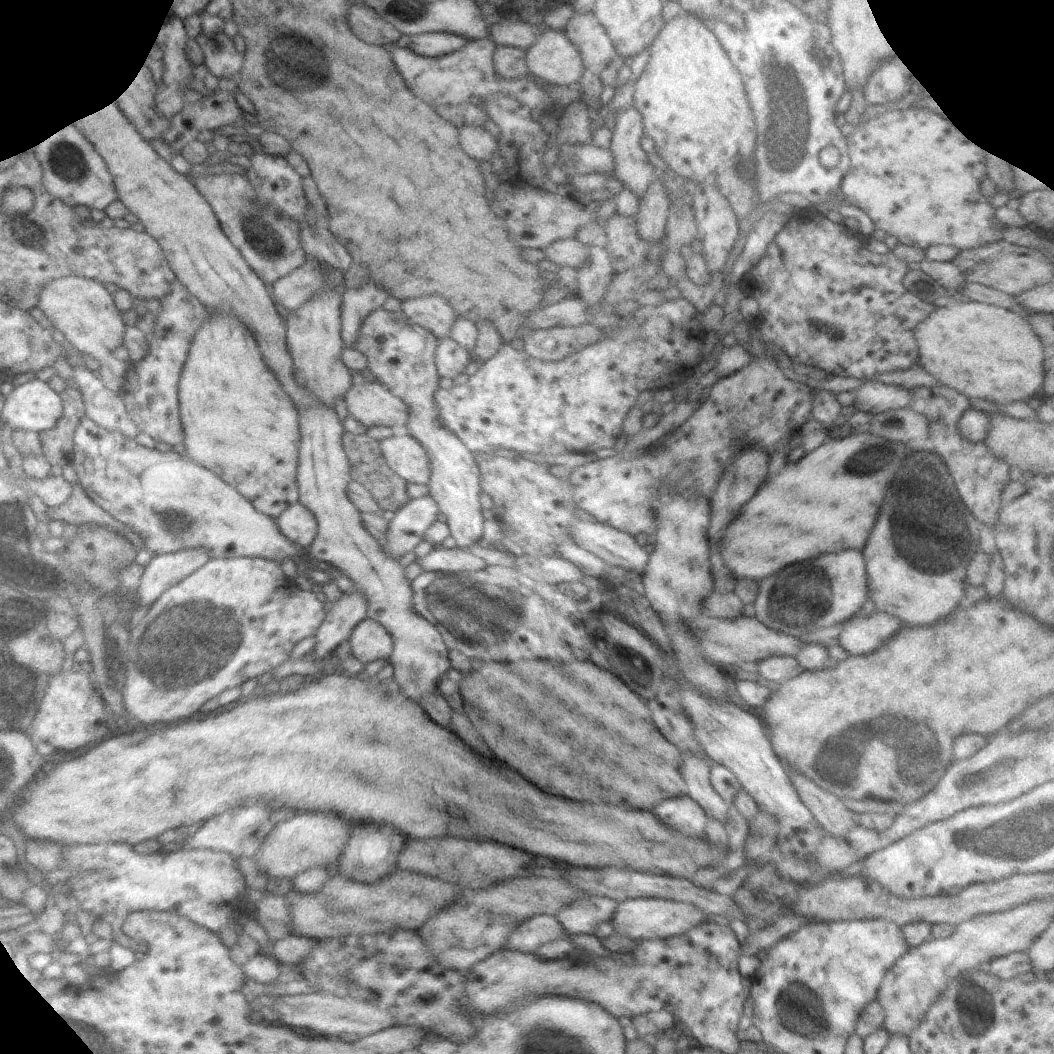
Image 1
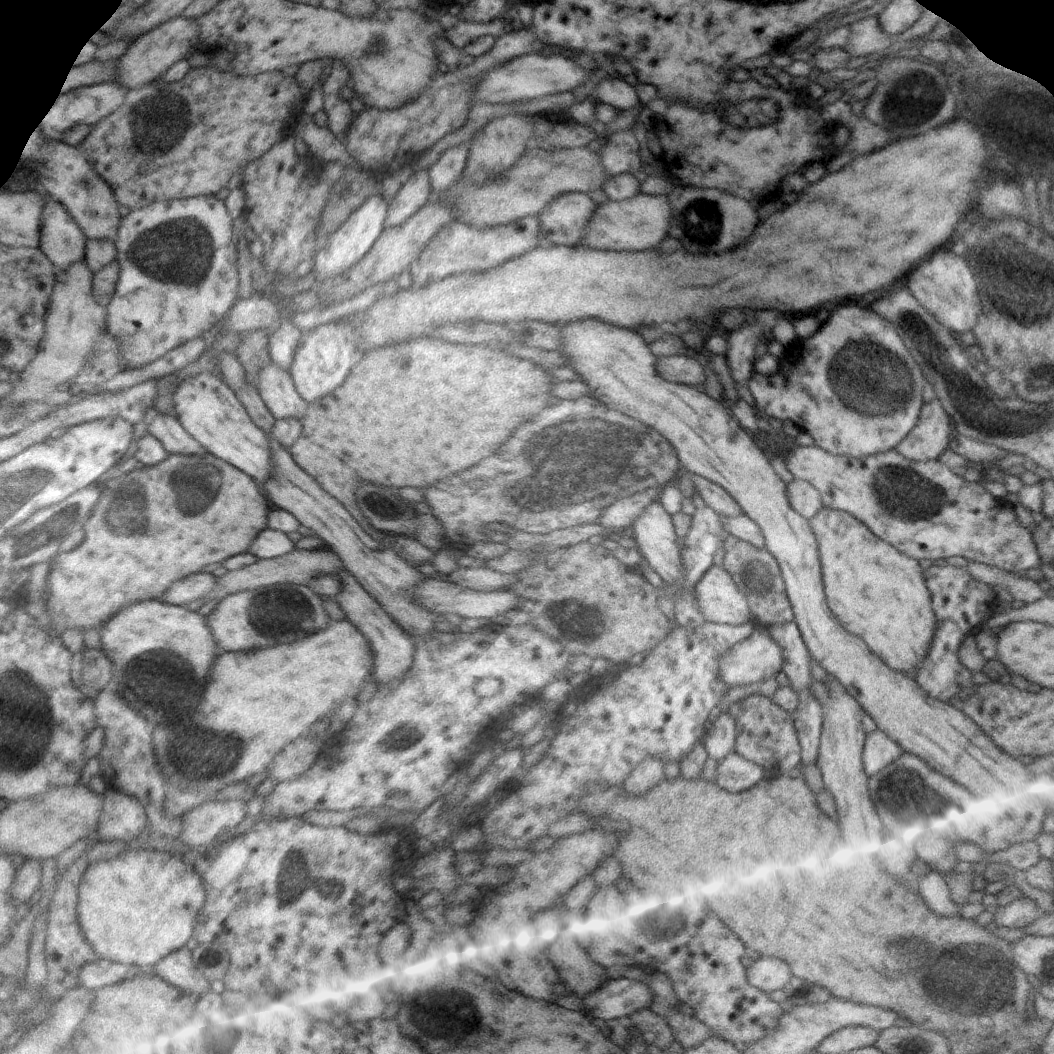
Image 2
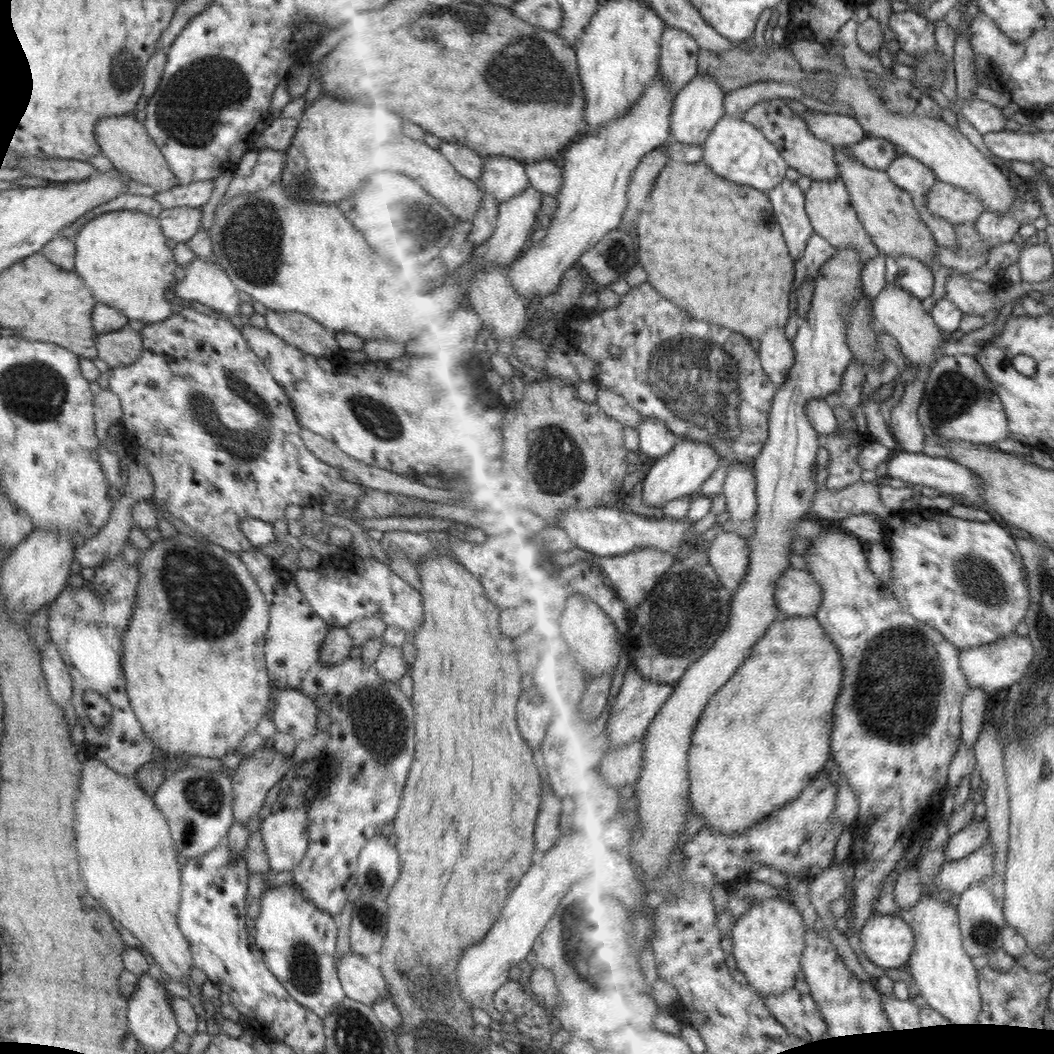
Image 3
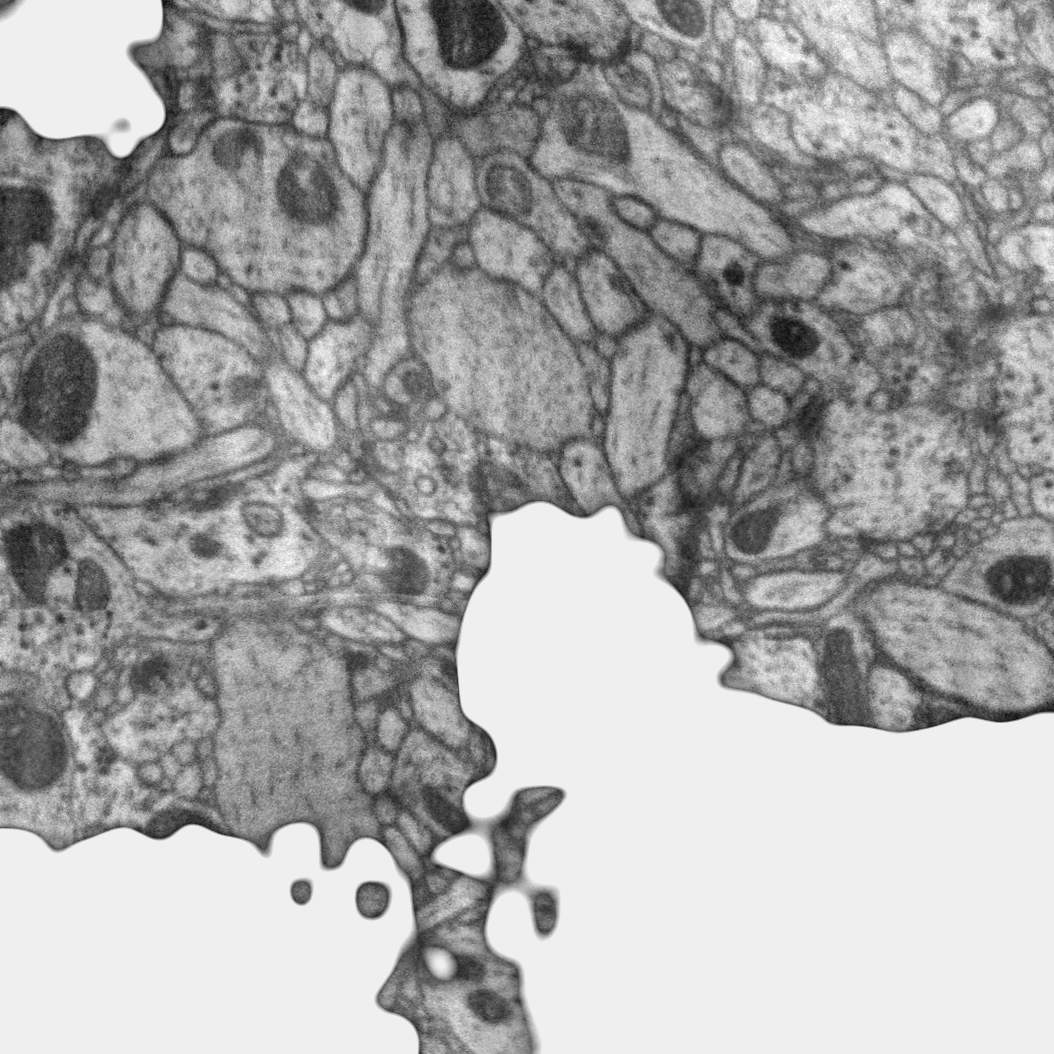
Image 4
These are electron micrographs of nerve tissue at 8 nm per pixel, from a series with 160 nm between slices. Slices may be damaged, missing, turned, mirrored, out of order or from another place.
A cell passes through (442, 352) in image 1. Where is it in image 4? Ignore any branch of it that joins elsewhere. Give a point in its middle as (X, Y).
(390, 731)

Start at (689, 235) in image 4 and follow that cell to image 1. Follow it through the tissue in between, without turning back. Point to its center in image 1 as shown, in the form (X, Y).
(579, 918)

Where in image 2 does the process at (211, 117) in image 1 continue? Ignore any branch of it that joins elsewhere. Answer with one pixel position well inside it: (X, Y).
(1018, 914)

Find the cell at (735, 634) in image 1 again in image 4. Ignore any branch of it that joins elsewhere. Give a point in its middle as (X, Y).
(185, 300)

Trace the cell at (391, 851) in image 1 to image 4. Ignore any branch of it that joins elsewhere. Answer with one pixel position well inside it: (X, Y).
(741, 366)

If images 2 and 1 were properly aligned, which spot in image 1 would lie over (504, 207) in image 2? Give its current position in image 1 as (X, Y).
(451, 894)

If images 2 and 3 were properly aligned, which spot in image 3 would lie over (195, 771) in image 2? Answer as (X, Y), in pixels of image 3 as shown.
(243, 262)

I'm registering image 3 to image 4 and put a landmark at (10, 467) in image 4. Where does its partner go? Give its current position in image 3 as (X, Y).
(193, 292)

